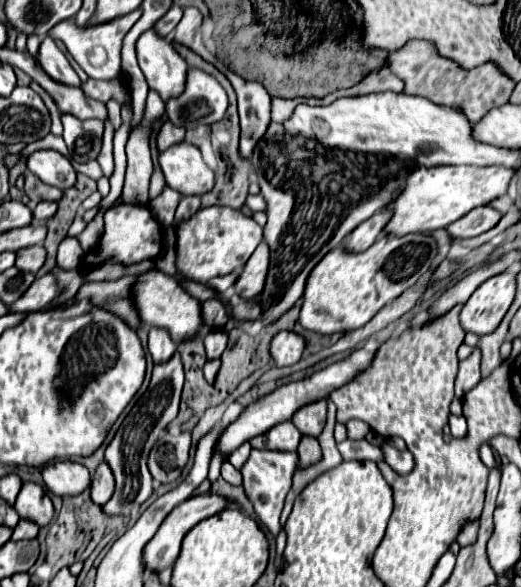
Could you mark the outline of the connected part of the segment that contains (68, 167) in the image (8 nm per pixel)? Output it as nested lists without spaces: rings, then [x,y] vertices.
[[[52,149],[34,151],[28,157],[28,169],[34,175],[38,175],[44,183],[54,185],[62,191],[72,187],[76,181],[76,169],[72,167],[70,159],[58,151],[52,151]]]

